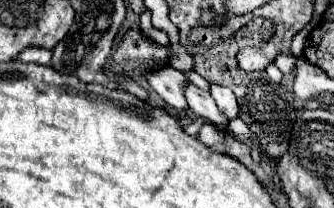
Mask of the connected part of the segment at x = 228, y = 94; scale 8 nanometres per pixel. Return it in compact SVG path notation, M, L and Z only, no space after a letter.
M211 84L211 96L215 98L219 110L221 110L225 116L229 116L229 120L233 120L233 118L239 116L239 104L237 104L237 100L235 100L235 94L233 94L229 88Z

